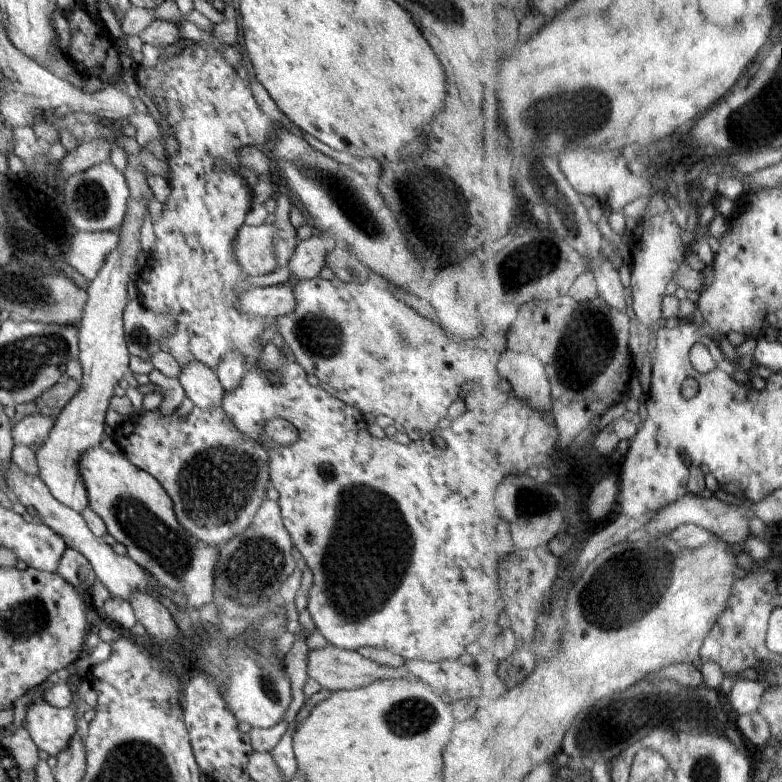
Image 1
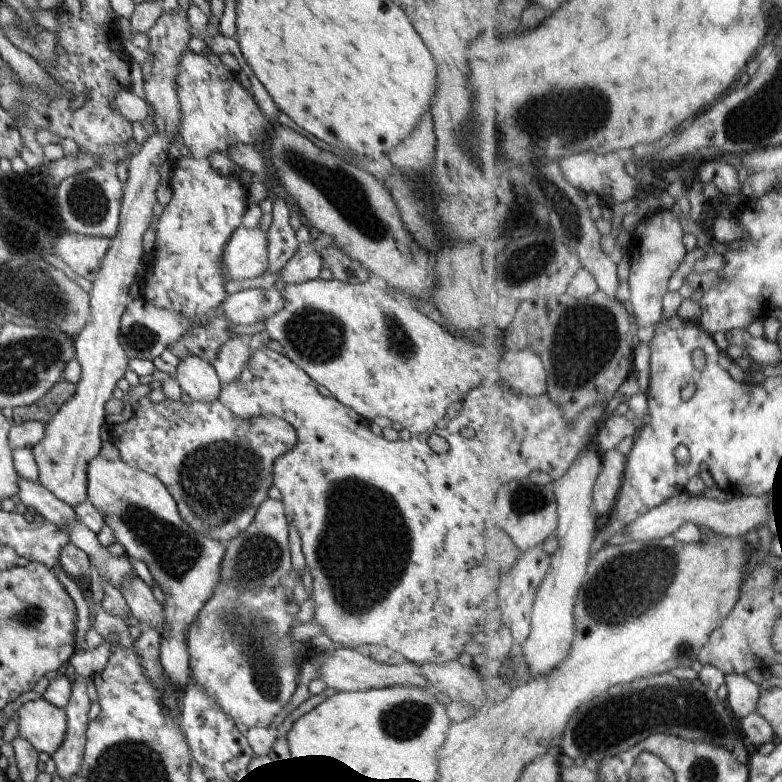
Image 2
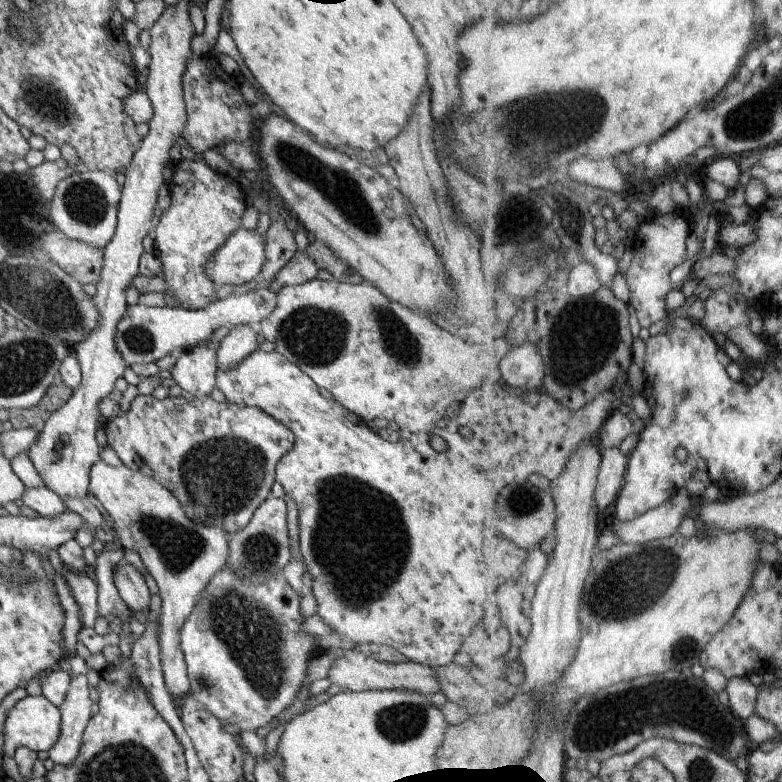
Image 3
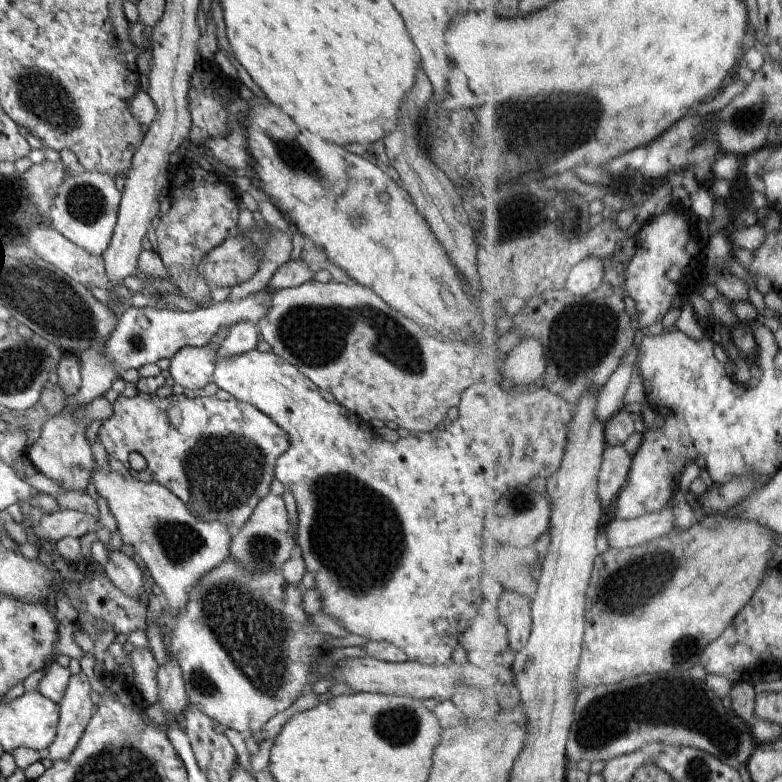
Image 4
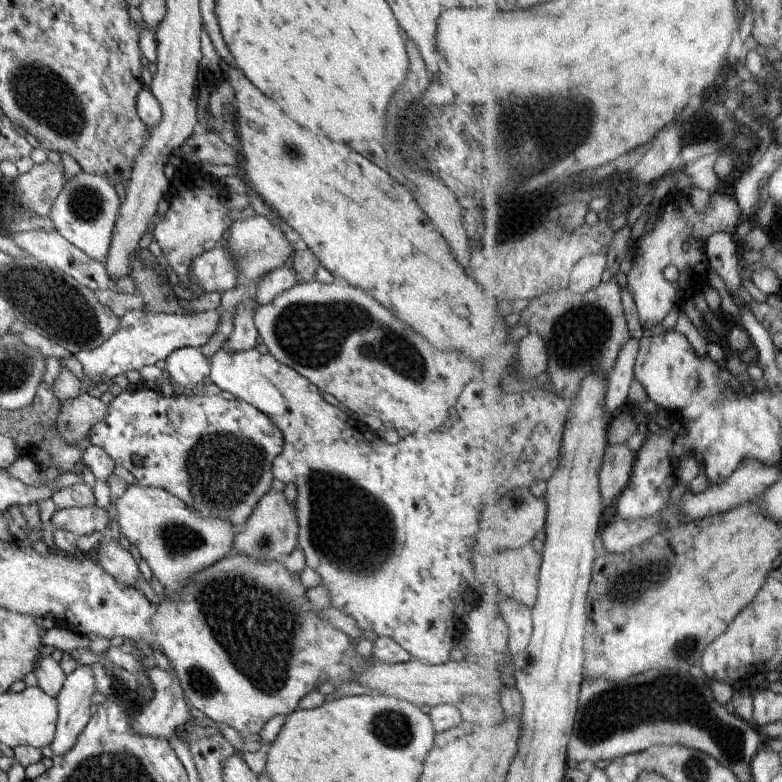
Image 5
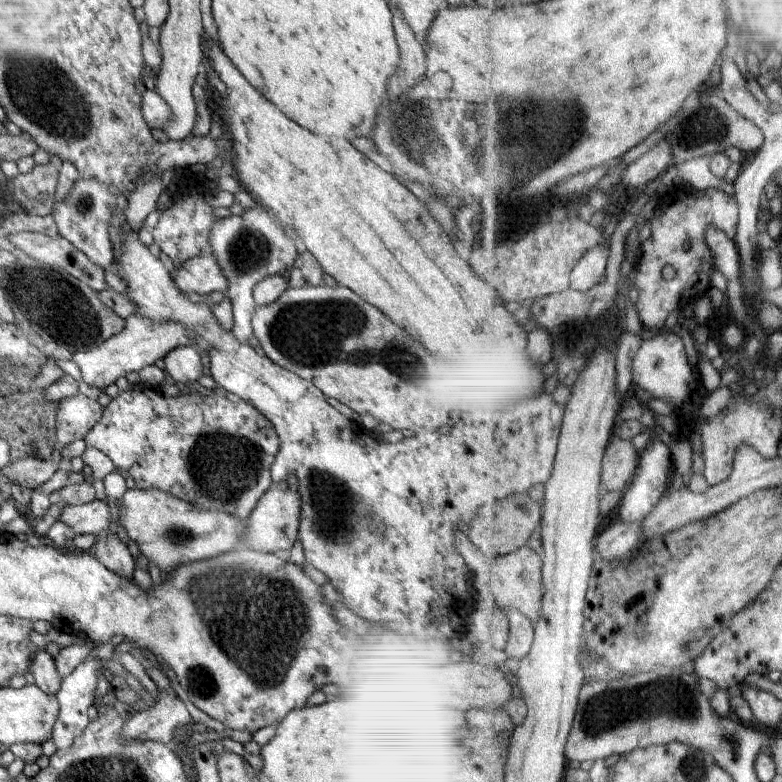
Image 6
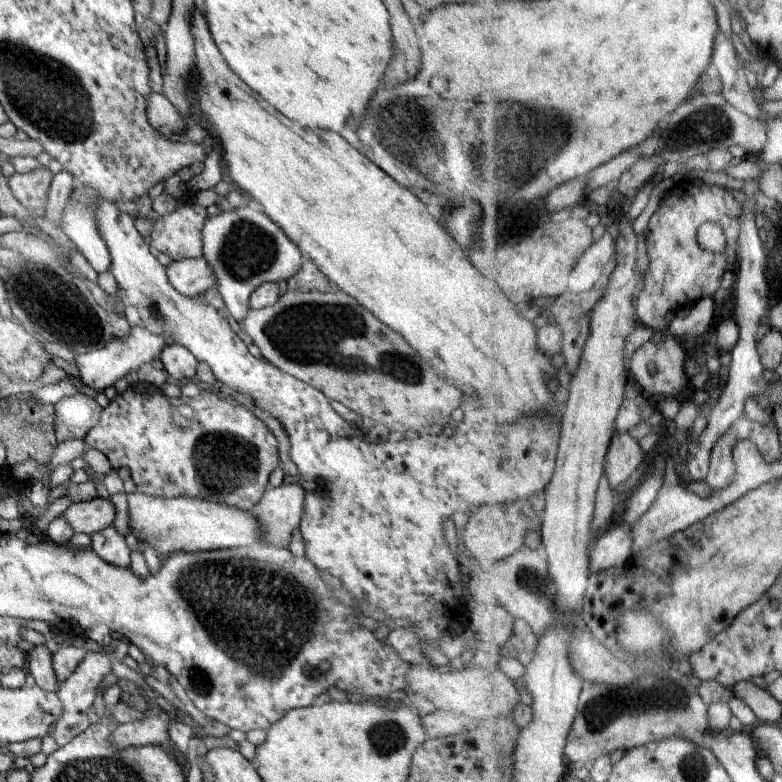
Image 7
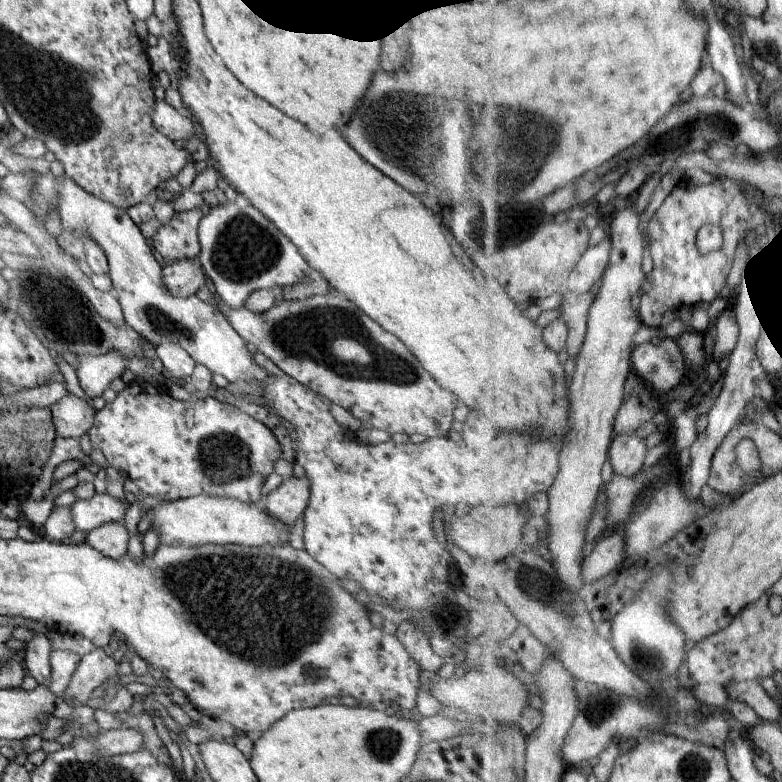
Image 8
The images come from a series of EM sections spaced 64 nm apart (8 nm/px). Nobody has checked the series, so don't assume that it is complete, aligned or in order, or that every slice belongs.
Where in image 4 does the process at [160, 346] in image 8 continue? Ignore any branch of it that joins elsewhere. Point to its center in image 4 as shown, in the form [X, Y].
[193, 368]

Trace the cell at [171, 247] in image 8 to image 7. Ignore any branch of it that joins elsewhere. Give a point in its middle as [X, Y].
[179, 235]

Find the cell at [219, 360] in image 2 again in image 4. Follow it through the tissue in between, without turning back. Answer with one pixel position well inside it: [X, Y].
[243, 337]

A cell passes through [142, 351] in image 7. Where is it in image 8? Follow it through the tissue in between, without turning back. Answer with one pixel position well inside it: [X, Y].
[96, 373]

